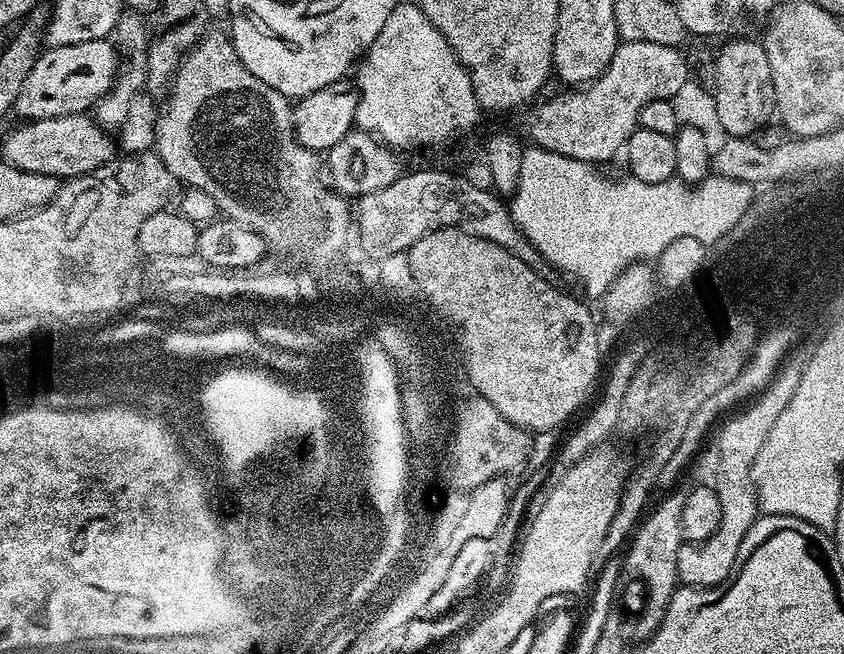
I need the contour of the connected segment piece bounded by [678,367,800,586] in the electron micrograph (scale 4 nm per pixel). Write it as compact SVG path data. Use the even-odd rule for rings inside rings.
M786 368L776 373L772 383L744 408L749 407L745 412L740 412L733 420L726 421L724 429L720 432L720 441L716 444L714 487L720 503L720 532L724 534L680 545L678 566L681 585L704 586L711 581L708 580L711 576L729 571L730 553L735 554L738 546L742 546L744 532L750 530L750 526L756 521L760 512L760 503L756 497L752 467L758 458L758 450L762 450L762 442L766 442L770 430L774 430L774 422L778 422L778 414L782 414L782 410L786 410L786 406L790 404L790 398L794 398L794 390L798 390L800 381L800 372L797 369ZM726 532L732 532L732 537L724 536ZM696 564L704 564L704 568L696 572Z

